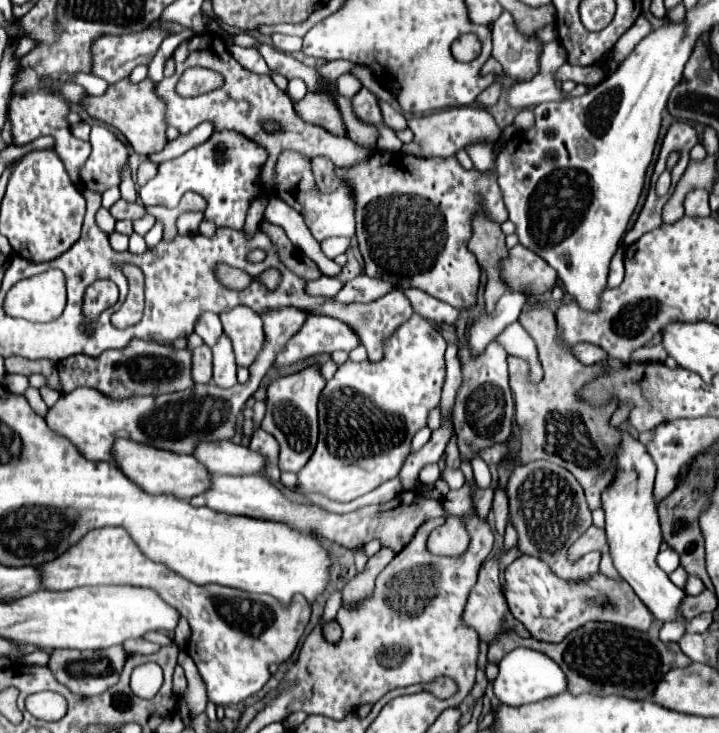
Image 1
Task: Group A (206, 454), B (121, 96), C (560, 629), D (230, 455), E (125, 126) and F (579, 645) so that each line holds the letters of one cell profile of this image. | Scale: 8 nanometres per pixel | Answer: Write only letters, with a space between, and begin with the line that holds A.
A D
B E
C
F

